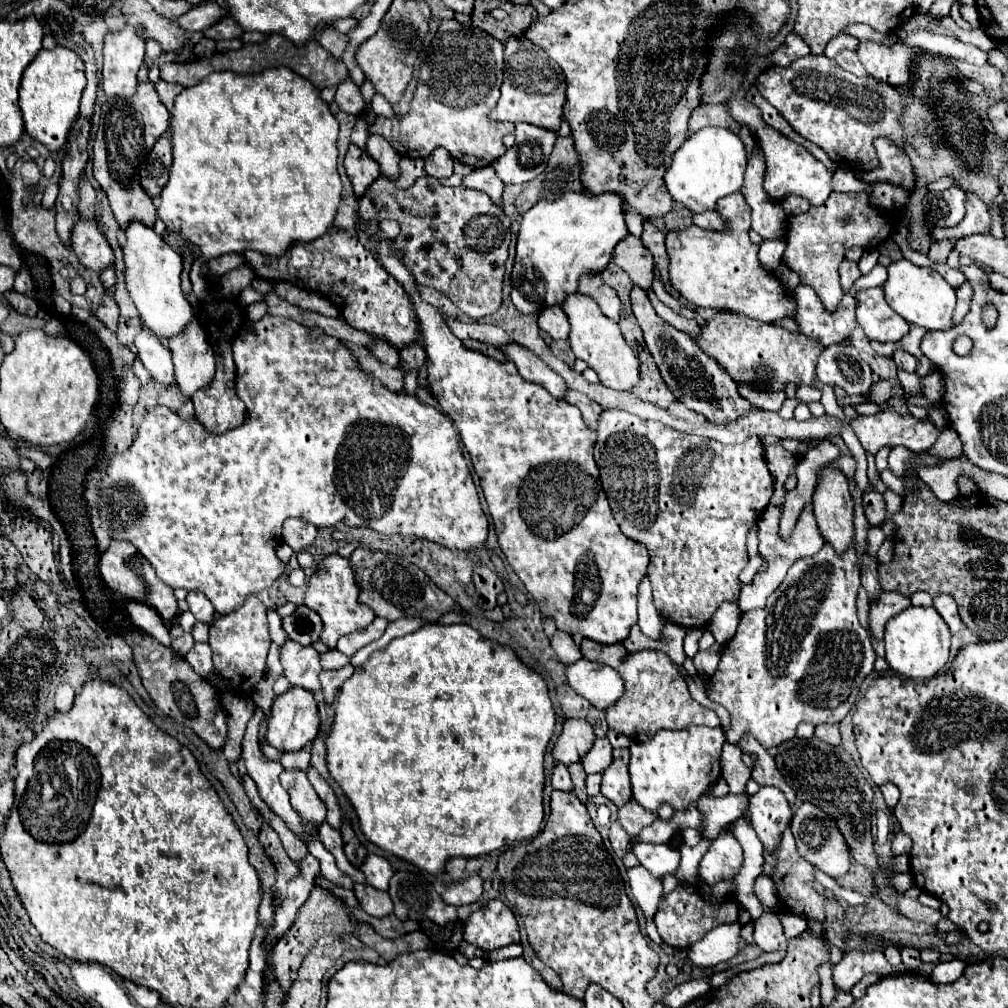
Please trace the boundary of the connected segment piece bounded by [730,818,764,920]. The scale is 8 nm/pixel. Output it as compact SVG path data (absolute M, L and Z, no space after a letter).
M738 818L736 822L732 822L730 828L732 828L734 836L738 838L743 850L743 863L735 876L734 898L750 912L752 920L756 920L756 918L762 916L762 904L752 894L752 884L760 876L760 866L764 864L762 842L758 840L754 828L744 818Z

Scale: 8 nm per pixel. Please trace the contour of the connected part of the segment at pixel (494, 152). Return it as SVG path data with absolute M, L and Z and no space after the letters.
M454 18L442 20L430 44L428 56L420 66L420 80L410 102L410 112L396 114L392 118L378 116L376 122L368 128L370 134L380 134L398 150L398 154L406 158L426 158L434 148L444 146L458 162L464 162L472 168L492 164L506 152L502 138L514 132L512 122L492 122L488 118L490 110L496 106L500 98L500 86L504 80L502 50L504 50L504 44L500 40L492 38L490 34L484 34L484 30L476 30L476 26L472 24L460 24Z

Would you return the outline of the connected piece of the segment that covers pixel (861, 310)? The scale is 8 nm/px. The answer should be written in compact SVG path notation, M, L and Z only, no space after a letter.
M866 288L856 294L856 318L866 336L876 342L898 342L908 334L910 324L904 322L884 300L880 288Z

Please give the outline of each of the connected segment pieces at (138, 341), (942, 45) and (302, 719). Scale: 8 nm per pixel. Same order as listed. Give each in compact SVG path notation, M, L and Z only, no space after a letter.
M140 330L134 338L134 346L138 350L138 358L144 362L144 366L150 370L152 378L164 384L174 382L174 370L172 370L172 354L170 350L152 334L152 330Z
M912 32L912 34L906 36L906 44L922 46L930 52L944 54L944 56L954 56L958 60L966 60L966 62L976 64L976 66L986 64L986 52L984 50L980 50L972 44L964 44L960 40L954 40L954 38L934 36L932 32Z
M290 686L284 694L274 698L272 716L268 720L268 732L266 732L268 744L284 752L302 750L308 742L312 742L318 736L318 730L320 730L318 702L314 700L314 694L310 690L304 690L302 686Z

